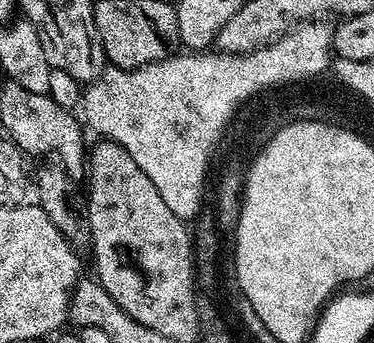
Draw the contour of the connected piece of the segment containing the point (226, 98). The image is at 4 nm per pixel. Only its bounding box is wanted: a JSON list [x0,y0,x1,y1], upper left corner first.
[81,21,333,221]

